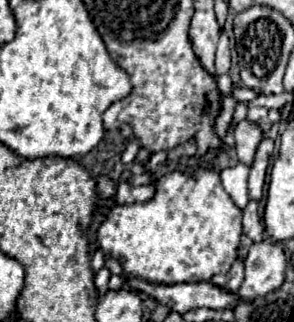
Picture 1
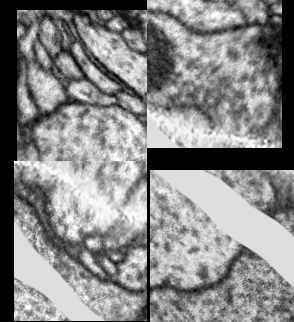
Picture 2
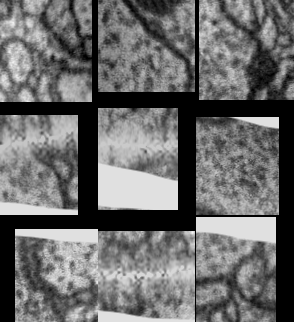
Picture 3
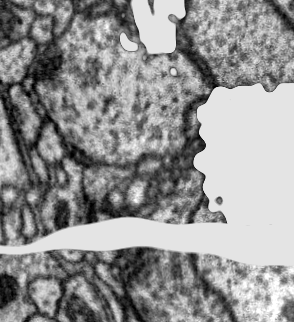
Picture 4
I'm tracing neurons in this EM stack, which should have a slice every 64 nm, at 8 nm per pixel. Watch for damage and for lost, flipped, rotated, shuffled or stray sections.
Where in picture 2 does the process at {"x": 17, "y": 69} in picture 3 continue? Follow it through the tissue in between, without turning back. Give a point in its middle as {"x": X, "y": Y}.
{"x": 50, "y": 36}

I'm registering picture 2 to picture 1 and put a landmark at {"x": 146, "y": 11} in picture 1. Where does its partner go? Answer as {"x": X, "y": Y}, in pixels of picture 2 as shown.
{"x": 152, "y": 56}

